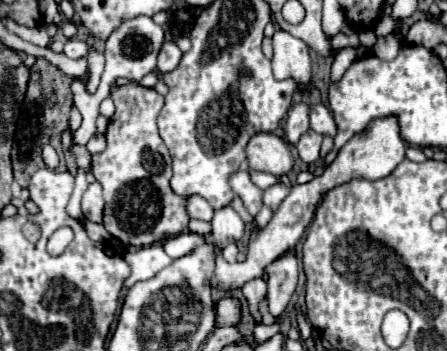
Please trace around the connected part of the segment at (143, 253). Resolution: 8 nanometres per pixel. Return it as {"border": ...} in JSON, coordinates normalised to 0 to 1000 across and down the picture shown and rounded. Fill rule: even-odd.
{"border":[[[340,695],[340,701],[313,707],[304,718],[286,718],[277,735],[295,758],[295,781],[275,806],[280,821],[291,821],[295,809],[304,809],[313,798],[340,792],[349,775],[358,775],[362,764],[385,749],[385,735],[371,724],[362,695]]]}

